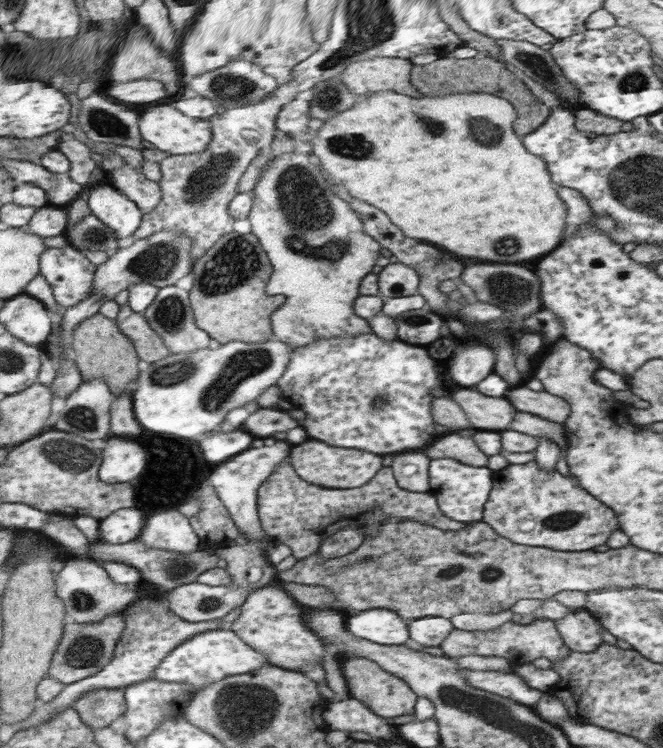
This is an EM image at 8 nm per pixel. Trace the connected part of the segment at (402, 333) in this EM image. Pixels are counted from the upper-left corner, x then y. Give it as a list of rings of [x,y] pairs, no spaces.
[[[408,310],[394,318],[398,324],[398,338],[408,344],[430,344],[440,336],[442,318],[426,310]]]

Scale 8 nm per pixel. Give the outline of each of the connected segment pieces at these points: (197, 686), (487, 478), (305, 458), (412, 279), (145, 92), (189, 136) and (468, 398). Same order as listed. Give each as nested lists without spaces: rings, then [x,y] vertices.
[[[231,630],[198,633],[174,647],[154,669],[153,678],[162,682],[188,683],[193,686],[191,700],[204,687],[226,677],[252,673],[261,666],[272,665],[261,652],[249,647]]]
[[[452,458],[430,460],[428,492],[435,495],[443,514],[452,520],[466,524],[483,521],[483,510],[493,488],[494,472],[488,467],[466,466]]]
[[[318,440],[304,442],[292,450],[290,456],[292,466],[300,470],[300,478],[308,478],[308,482],[316,482],[318,486],[336,486],[336,488],[358,488],[372,480],[382,468],[382,458],[378,454],[366,450],[354,450],[328,446]]]
[[[384,262],[384,270],[378,276],[378,288],[383,300],[396,296],[417,294],[418,274],[404,264]]]
[[[150,79],[116,83],[105,89],[114,100],[124,106],[130,106],[130,104],[148,104],[148,102],[156,102],[156,100],[162,100],[164,96],[168,96],[160,82]]]
[[[154,106],[152,110],[140,114],[139,131],[143,139],[156,146],[156,150],[164,150],[170,154],[196,154],[202,152],[210,144],[214,134],[210,134],[211,123],[206,119],[192,118],[185,115],[178,108],[168,106]]]
[[[462,388],[452,394],[456,404],[466,412],[466,418],[474,428],[486,430],[507,431],[514,424],[515,414],[518,412],[510,402],[504,398],[490,398],[472,388]]]

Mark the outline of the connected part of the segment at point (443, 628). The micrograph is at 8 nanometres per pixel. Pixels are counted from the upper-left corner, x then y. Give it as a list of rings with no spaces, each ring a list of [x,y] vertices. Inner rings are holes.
[[[422,617],[409,620],[409,638],[422,646],[441,646],[441,642],[453,631],[450,619],[444,617]]]

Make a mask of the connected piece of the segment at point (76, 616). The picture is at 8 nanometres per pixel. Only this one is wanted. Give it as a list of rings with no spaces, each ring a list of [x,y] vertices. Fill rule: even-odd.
[[[74,558],[66,561],[65,567],[57,577],[60,598],[67,606],[68,623],[95,623],[107,616],[120,613],[128,604],[135,602],[136,589],[132,585],[123,585],[112,578],[109,566],[98,564],[100,560]]]

